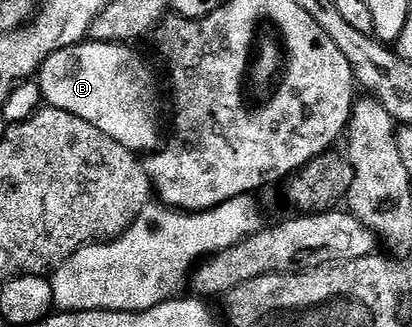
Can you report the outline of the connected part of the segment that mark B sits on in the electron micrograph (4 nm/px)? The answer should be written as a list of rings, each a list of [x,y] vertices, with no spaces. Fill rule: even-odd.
[[[85,40],[80,45],[56,51],[42,65],[36,74],[42,100],[49,108],[68,111],[84,123],[92,123],[96,131],[104,131],[116,143],[137,153],[155,152],[162,143],[160,139],[160,93],[151,67],[130,45],[113,45],[99,41]]]

